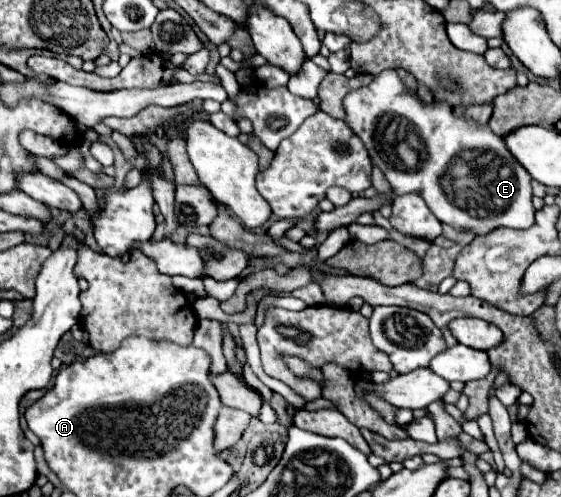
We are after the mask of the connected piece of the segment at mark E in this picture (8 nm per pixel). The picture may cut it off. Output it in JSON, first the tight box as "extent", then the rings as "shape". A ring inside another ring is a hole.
{"extent":[344,71,536,235],"shape":[[[384,71],[374,77],[370,85],[348,93],[344,99],[344,109],[348,115],[346,123],[364,141],[372,163],[382,169],[396,195],[416,191],[424,197],[428,209],[442,223],[448,223],[460,231],[474,231],[476,235],[484,235],[496,227],[528,229],[534,225],[536,209],[532,207],[532,177],[512,155],[508,159],[502,137],[494,135],[490,127],[480,127],[454,117],[446,103],[422,105],[416,93],[406,91],[396,71]]]}

